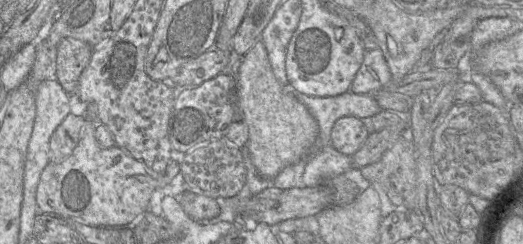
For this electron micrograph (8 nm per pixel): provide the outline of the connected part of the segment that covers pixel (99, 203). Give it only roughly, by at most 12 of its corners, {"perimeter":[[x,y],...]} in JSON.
{"perimeter":[[95,103],[72,154],[50,162],[38,213],[96,227],[132,227],[159,174],[118,146],[101,147]]}

